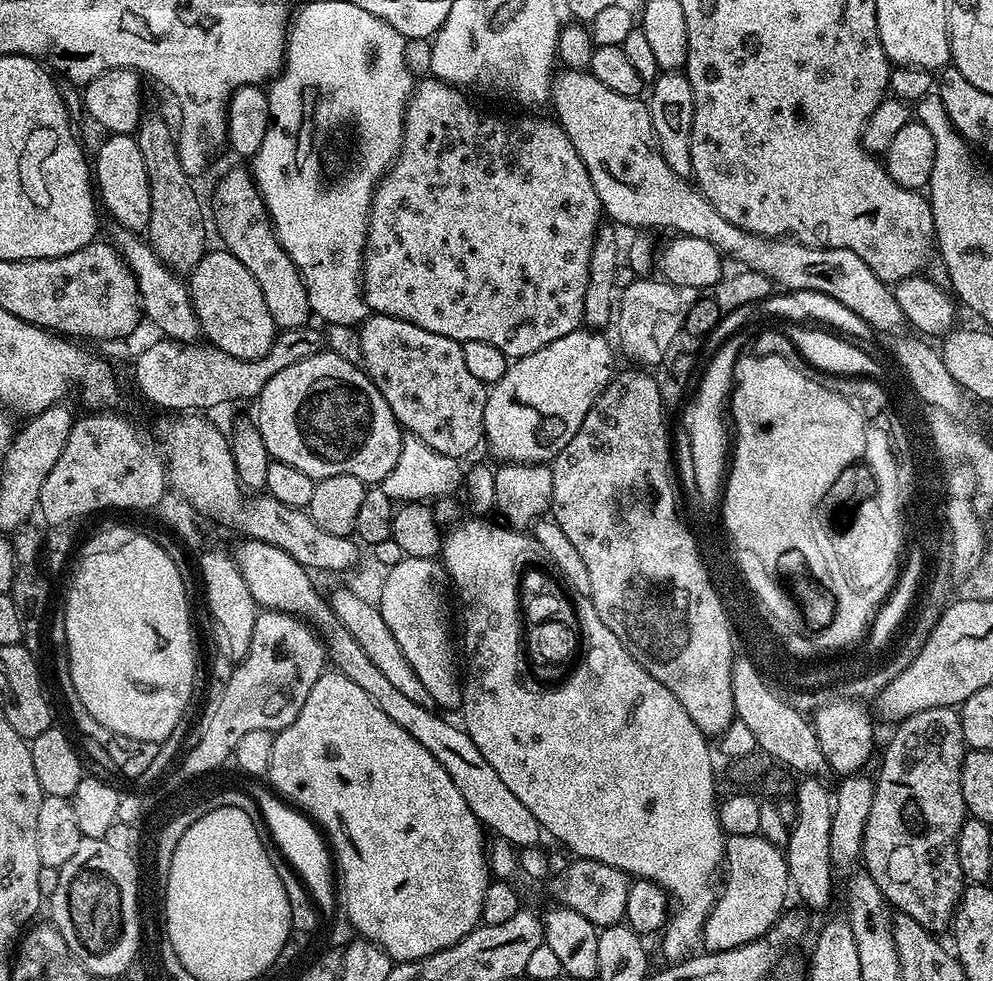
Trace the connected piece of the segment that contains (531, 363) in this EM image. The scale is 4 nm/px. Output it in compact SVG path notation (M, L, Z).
M577 330L566 334L566 338L557 338L542 346L534 354L513 359L506 374L497 384L488 388L488 401L484 415L484 440L486 448L497 456L497 461L510 464L548 464L578 434L590 406L606 390L614 375L612 368L612 348L608 340L596 330Z

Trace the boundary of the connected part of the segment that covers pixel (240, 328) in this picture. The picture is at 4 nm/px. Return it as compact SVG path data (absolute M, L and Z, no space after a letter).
M206 251L186 280L200 331L211 347L234 358L257 360L265 356L276 341L276 323L270 318L270 310L266 310L266 298L262 298L254 274L250 274L234 254L219 251Z

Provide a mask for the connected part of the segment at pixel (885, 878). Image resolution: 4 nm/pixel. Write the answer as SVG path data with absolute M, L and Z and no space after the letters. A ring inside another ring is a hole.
M956 708L922 710L910 718L899 721L895 728L896 733L893 734L892 741L884 748L884 761L880 764L880 773L875 773L874 776L876 789L874 790L874 803L870 805L870 818L866 818L862 864L870 874L870 878L874 878L878 890L882 890L885 900L897 913L914 918L914 922L918 922L918 926L922 926L927 932L940 934L943 928L945 931L951 925L952 918L956 914L956 907L960 904L960 895L966 887L962 866L958 866L958 830L962 830L966 819L964 799L962 798L962 762L966 745L960 725L960 713Z

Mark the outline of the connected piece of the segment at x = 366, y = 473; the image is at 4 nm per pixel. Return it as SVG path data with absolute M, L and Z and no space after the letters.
M325 350L286 370L274 374L266 386L262 386L254 401L254 423L261 432L262 442L272 460L283 460L302 470L311 480L330 478L334 474L350 474L366 486L380 486L398 461L402 429L394 418L386 398L374 386L374 382L359 364L351 364L337 352Z

